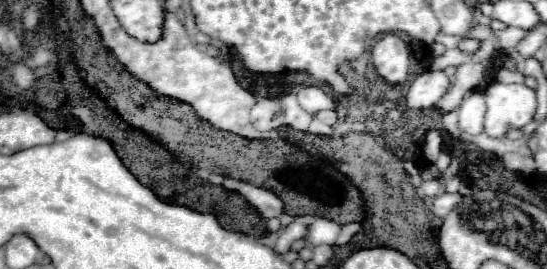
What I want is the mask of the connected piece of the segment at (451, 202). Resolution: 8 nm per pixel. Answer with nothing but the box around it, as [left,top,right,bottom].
[431,193,463,217]

